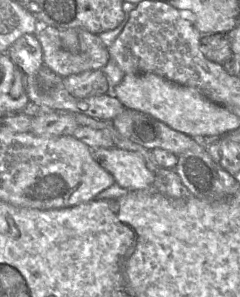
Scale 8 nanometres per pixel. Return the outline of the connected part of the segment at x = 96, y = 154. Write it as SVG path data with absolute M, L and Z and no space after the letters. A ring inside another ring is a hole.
M90 148L93 158L97 163L109 172L116 183L128 191L149 191L153 190L152 186L155 179L155 173L146 165L143 157L132 151L113 148Z

